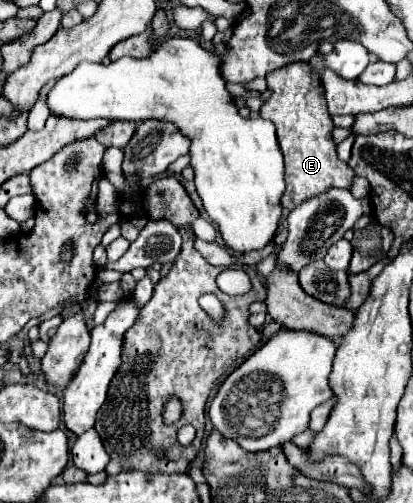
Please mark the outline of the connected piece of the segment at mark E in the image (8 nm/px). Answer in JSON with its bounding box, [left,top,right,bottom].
[260,62,354,210]

